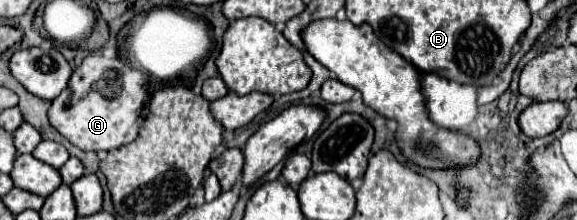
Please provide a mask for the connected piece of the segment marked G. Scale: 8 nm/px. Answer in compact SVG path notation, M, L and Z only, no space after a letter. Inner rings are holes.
M87 55L73 71L67 89L51 101L49 123L75 147L83 151L111 151L131 143L137 137L135 119L145 105L147 77L129 67L123 59L105 59L101 55ZM103 93L115 93L105 97Z

